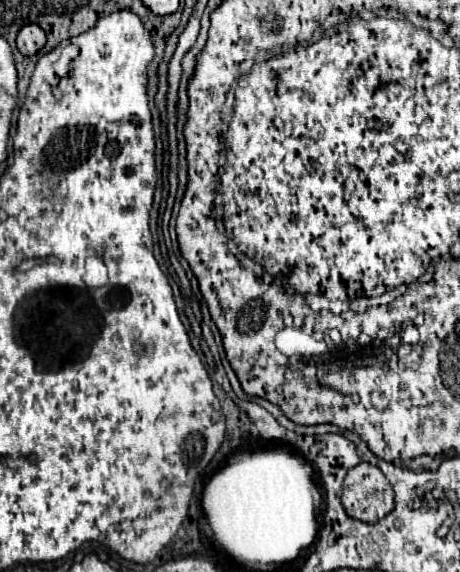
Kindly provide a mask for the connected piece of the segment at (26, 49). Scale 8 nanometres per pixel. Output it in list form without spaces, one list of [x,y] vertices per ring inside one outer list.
[[[24,25],[18,31],[16,45],[18,45],[18,51],[22,55],[32,57],[32,55],[36,55],[46,45],[46,33],[38,25]]]

